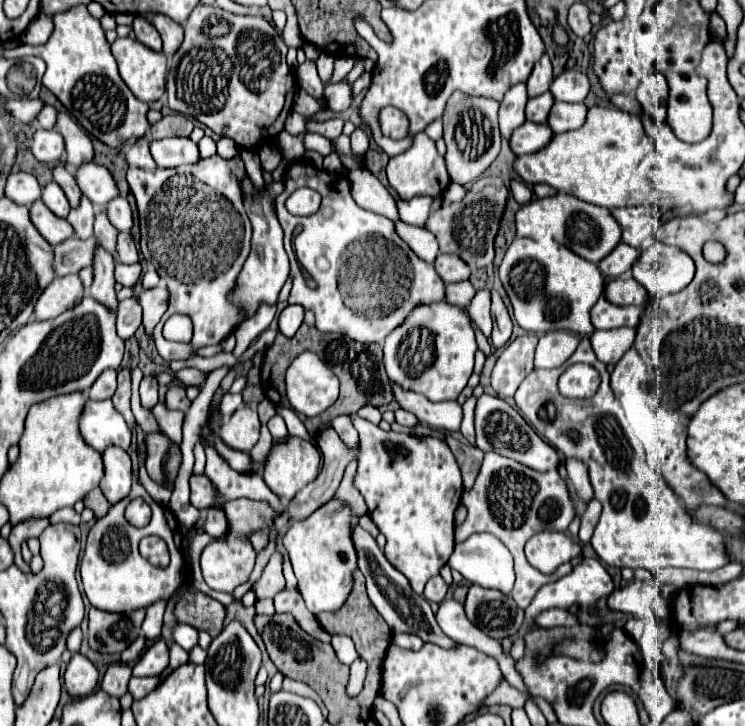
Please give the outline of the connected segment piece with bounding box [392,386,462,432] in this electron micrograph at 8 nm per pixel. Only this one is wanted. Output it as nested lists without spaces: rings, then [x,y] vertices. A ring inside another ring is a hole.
[[[392,386],[394,400],[408,412],[416,414],[416,418],[432,428],[454,432],[460,428],[462,422],[462,406],[454,400],[448,402],[430,402],[422,394],[414,394],[408,390],[398,390],[398,386]]]

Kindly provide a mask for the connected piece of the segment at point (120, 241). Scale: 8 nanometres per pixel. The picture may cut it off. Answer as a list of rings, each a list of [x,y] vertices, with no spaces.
[[[120,232],[116,238],[116,252],[118,252],[118,262],[122,264],[134,264],[138,262],[138,250],[134,246],[134,240],[128,232]]]

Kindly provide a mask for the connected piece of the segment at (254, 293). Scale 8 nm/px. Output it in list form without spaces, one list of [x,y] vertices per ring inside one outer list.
[[[248,178],[244,180],[246,212],[248,212],[248,218],[250,218],[252,228],[254,228],[252,252],[250,252],[242,272],[236,278],[234,290],[228,294],[228,302],[238,306],[244,312],[244,320],[252,318],[256,314],[256,310],[260,308],[260,304],[276,304],[278,292],[280,292],[280,288],[284,286],[284,282],[288,280],[288,274],[290,274],[288,256],[286,256],[284,246],[282,246],[282,226],[280,226],[280,222],[276,218],[276,212],[274,212],[274,200],[283,190],[283,180],[268,184],[264,192],[258,192]]]

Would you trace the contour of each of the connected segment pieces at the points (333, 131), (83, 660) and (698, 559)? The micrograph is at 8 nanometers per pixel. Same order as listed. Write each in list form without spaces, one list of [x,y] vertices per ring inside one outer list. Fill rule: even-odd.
[[[334,118],[334,120],[328,120],[328,122],[308,122],[306,128],[310,132],[318,132],[326,138],[338,138],[342,134],[342,120],[340,118]]]
[[[74,654],[68,662],[68,668],[64,672],[64,686],[70,696],[86,696],[96,690],[98,686],[98,670],[96,666],[82,654]]]
[[[582,340],[578,350],[560,368],[532,370],[518,386],[514,402],[520,416],[540,438],[556,448],[564,460],[576,458],[586,464],[594,498],[602,504],[602,514],[590,542],[602,562],[618,568],[628,566],[632,570],[646,568],[652,574],[666,566],[716,570],[728,564],[724,550],[726,536],[696,524],[682,508],[674,490],[670,490],[660,476],[650,472],[646,456],[638,456],[638,438],[628,428],[628,420],[624,420],[620,400],[610,388],[610,374],[606,366],[598,362],[590,340]],[[576,362],[590,364],[600,372],[600,386],[592,398],[566,398],[558,392],[560,374]]]

